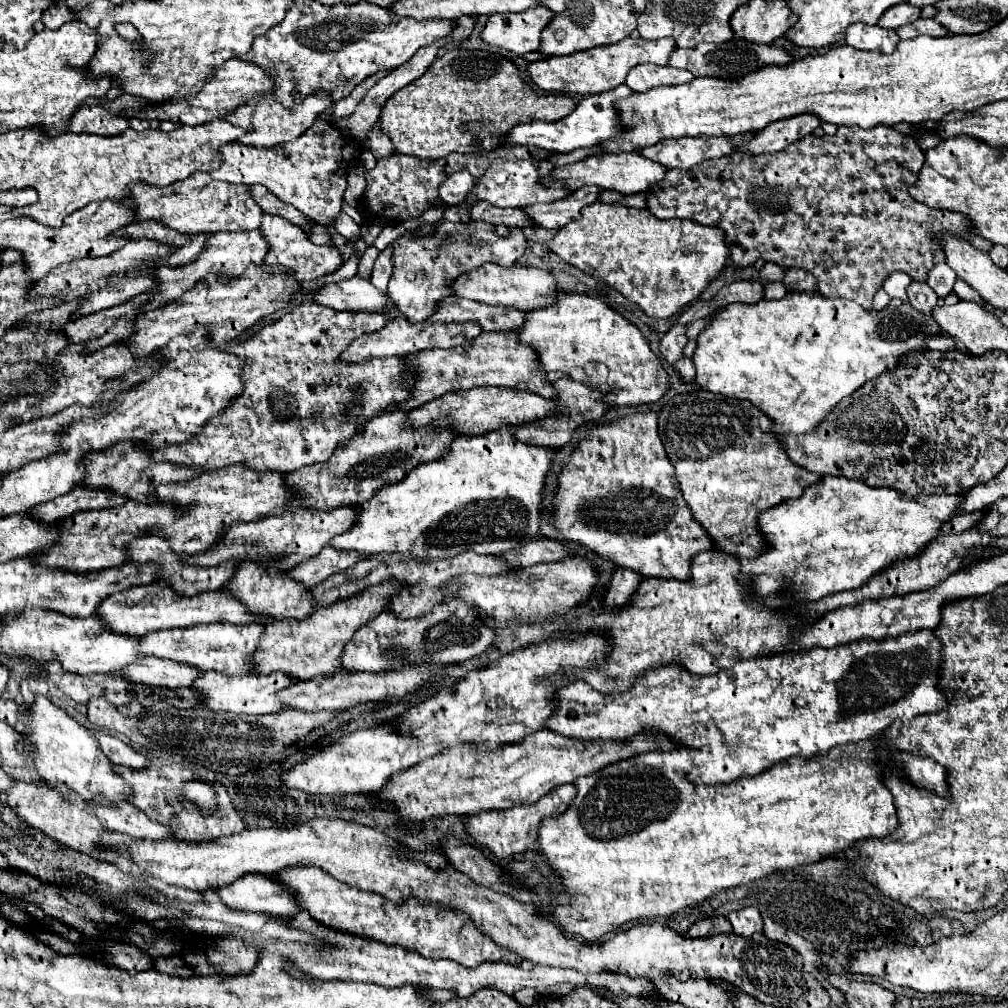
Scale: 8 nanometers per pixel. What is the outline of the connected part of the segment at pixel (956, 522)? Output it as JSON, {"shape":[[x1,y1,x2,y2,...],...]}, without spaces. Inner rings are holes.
{"shape":[[983,509,967,513,967,515,955,515,949,523,945,523,941,527,941,533,961,533,965,529,973,529,973,525,979,523,979,519,983,519,983,517,985,517]]}

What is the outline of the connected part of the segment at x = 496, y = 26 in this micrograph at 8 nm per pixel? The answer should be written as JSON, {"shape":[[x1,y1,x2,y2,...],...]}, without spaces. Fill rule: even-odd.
{"shape":[[539,5,523,13,509,15,489,15,489,21,481,33,481,39,503,47,515,55,525,55,529,51,539,51,541,31,553,19,553,11]]}

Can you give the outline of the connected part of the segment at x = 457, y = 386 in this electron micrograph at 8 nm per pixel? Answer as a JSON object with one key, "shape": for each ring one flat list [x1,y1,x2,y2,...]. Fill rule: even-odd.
{"shape":[[517,329,483,331,479,337,465,341,461,347,419,351,409,361,417,365,417,379,413,385,413,397,405,405,399,405,401,411,411,411,423,403,439,399,445,393,465,391,483,385,527,389,545,399,553,399,553,383,549,383,545,371,537,371,537,355,533,355,529,347,521,347,521,343,517,343]]}

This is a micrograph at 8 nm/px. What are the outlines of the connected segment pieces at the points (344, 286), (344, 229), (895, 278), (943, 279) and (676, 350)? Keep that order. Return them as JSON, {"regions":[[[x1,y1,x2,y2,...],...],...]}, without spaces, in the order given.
{"regions":[[[359,275,339,281,327,283,315,295,315,301,323,307,331,307,337,311,377,311,383,313,389,297,379,291,371,281,361,279]],[[341,213,339,215,341,219,337,219,333,225,335,225,335,229,343,235,343,237,347,237,347,239,357,239,359,237,359,225,355,225,355,221,347,215,347,213]],[[893,273,887,281,885,281,885,291,889,293,889,297,897,297,897,299,901,299,901,301,905,301,907,299,907,295,905,295,905,289,909,287,909,283,911,283,911,279,909,279,909,275,901,275,901,273]],[[941,263,941,265,933,267,933,271,929,271,927,285,929,285,939,297,945,297,947,293,953,291,953,283,955,283,955,279,957,279,955,271,953,271,947,263]],[[673,325,661,339,661,355,665,357,667,363,675,363,683,355,683,347,687,345,687,325]]]}

